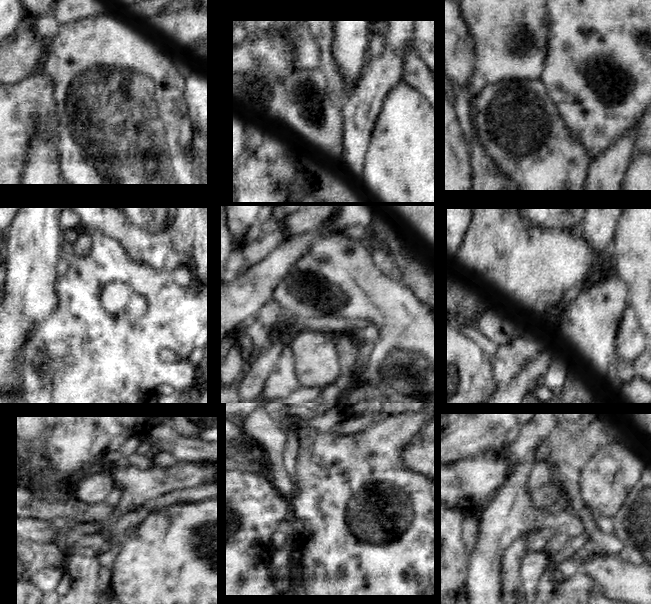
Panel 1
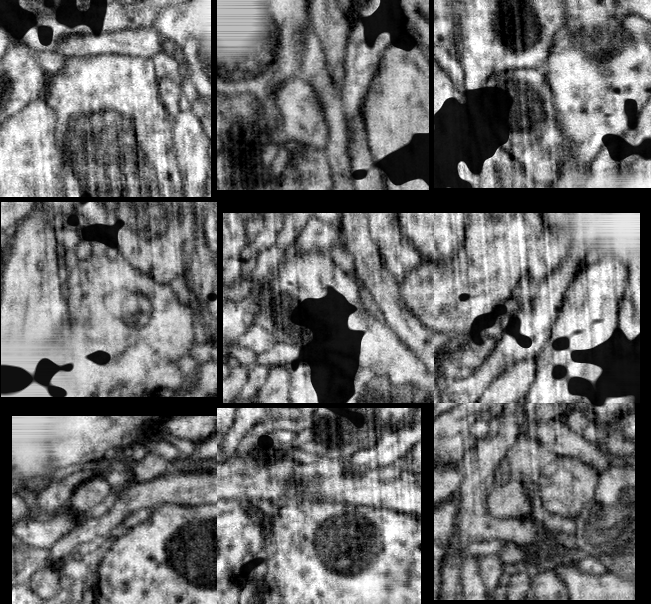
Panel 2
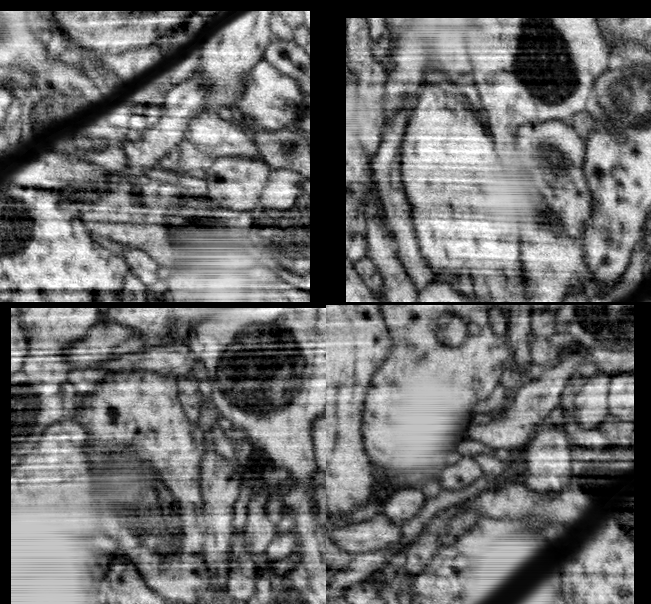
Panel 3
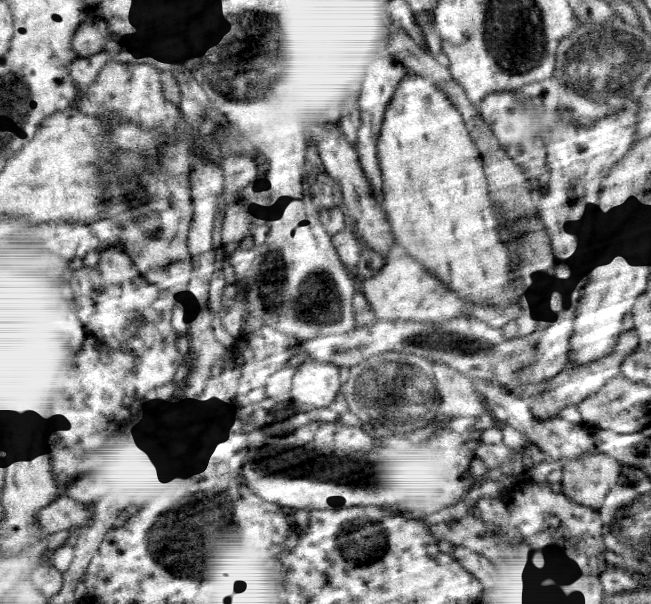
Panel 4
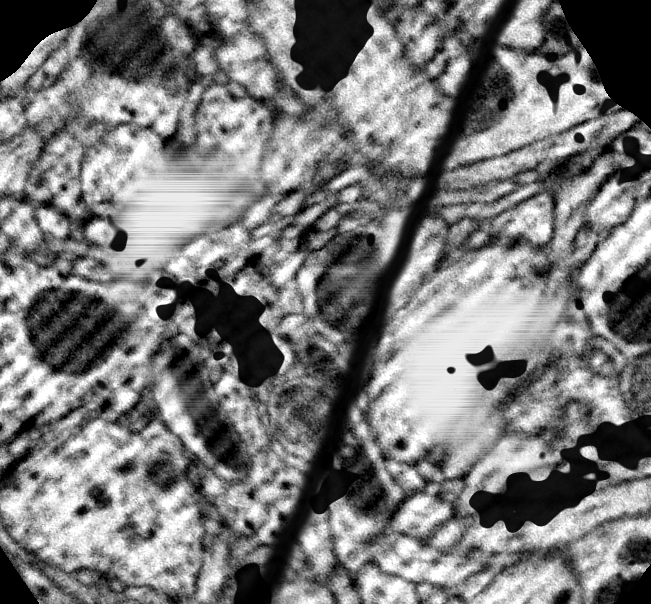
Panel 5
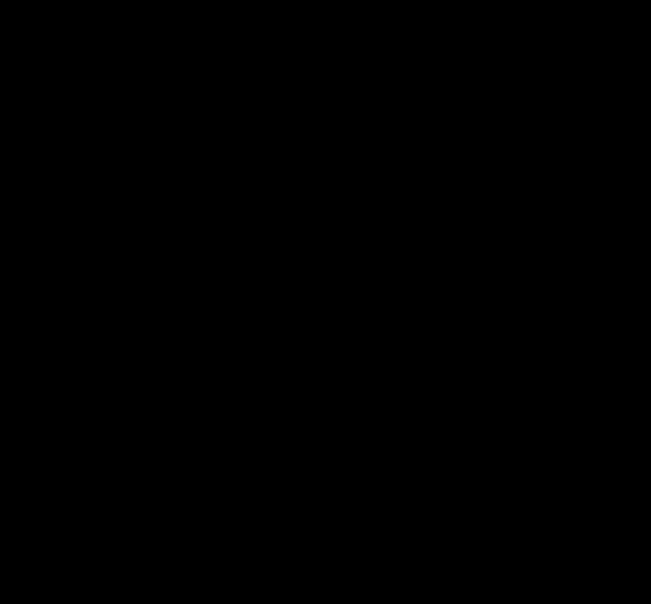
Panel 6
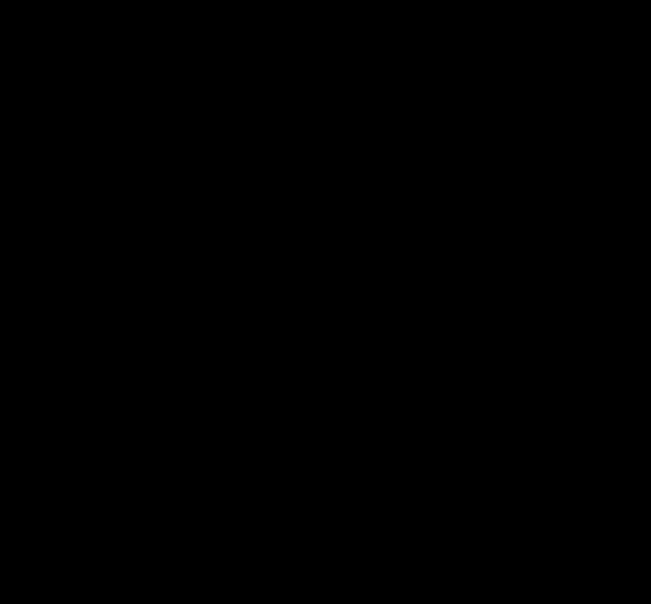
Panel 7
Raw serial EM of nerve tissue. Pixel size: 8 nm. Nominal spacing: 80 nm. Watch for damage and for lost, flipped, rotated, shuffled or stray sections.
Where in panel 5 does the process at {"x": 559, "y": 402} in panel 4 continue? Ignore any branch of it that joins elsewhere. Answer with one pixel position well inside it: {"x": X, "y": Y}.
{"x": 397, "y": 555}

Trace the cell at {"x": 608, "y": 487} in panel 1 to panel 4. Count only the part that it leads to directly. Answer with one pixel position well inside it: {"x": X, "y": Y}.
{"x": 586, "y": 479}

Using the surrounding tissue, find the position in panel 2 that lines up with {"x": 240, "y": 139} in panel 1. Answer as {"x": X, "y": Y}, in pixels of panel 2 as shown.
{"x": 197, "y": 141}

